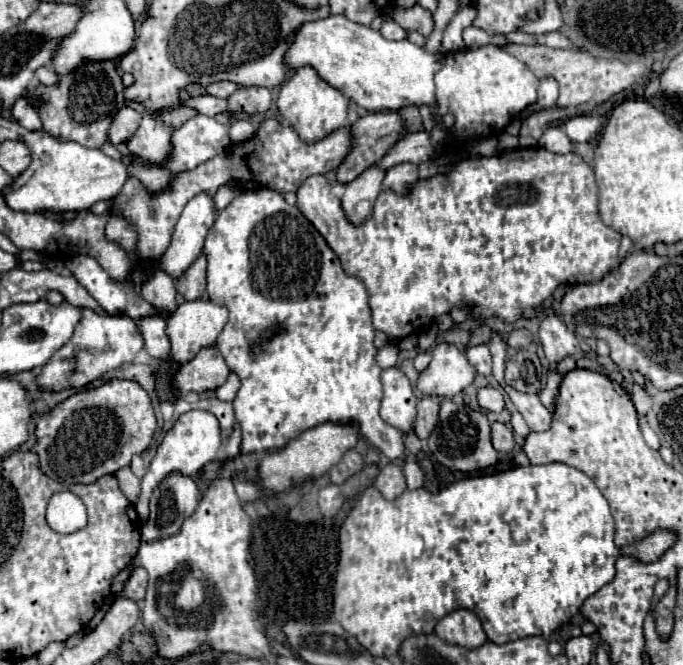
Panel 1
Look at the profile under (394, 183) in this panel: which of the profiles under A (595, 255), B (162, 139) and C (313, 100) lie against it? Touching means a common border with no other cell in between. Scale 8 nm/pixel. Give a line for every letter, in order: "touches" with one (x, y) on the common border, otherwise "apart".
A: touches (398, 192)
B: apart
C: apart

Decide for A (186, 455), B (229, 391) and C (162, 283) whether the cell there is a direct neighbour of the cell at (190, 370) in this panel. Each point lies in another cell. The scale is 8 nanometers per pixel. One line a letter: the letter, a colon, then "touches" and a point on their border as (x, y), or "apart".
A: apart
B: touches (224, 382)
C: apart

